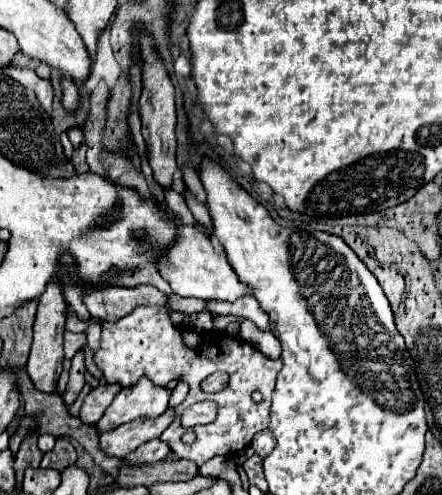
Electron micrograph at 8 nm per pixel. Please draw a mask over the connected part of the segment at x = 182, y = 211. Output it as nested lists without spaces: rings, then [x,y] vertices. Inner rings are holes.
[[[163,189],[165,200],[168,208],[173,211],[181,224],[194,225],[196,220],[191,214],[185,199],[172,189]]]

